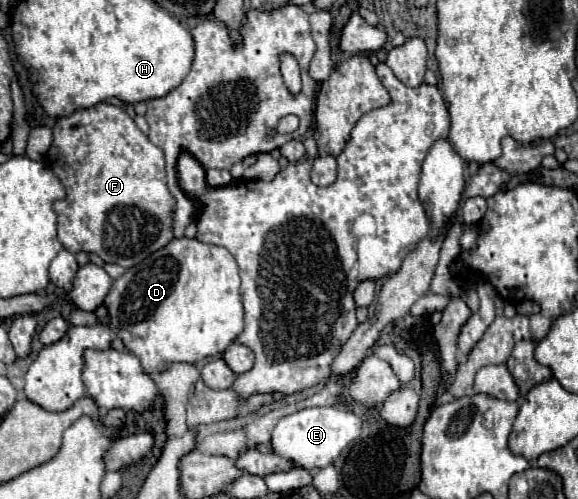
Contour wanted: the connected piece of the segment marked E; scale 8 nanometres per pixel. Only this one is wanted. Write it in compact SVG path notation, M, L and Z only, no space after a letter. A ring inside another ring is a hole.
M346 405L302 409L298 413L292 413L280 419L276 429L272 431L272 449L276 455L292 459L308 471L322 469L326 465L332 465L342 453L342 449L354 439L358 439L362 425L364 425L362 417Z

